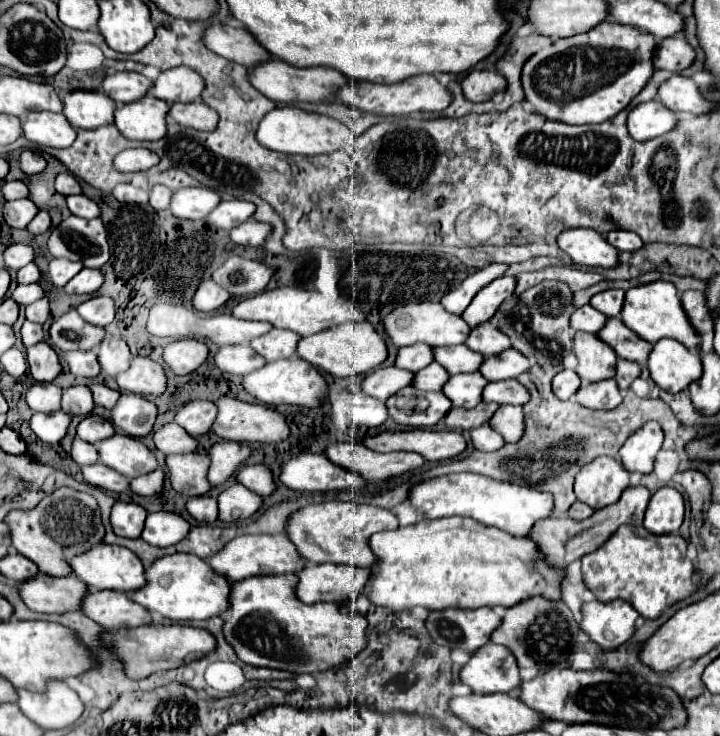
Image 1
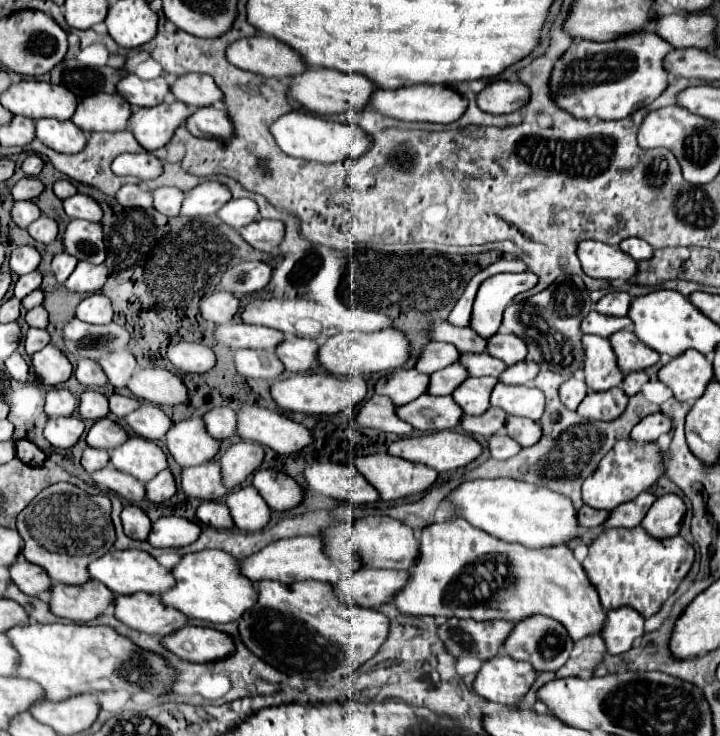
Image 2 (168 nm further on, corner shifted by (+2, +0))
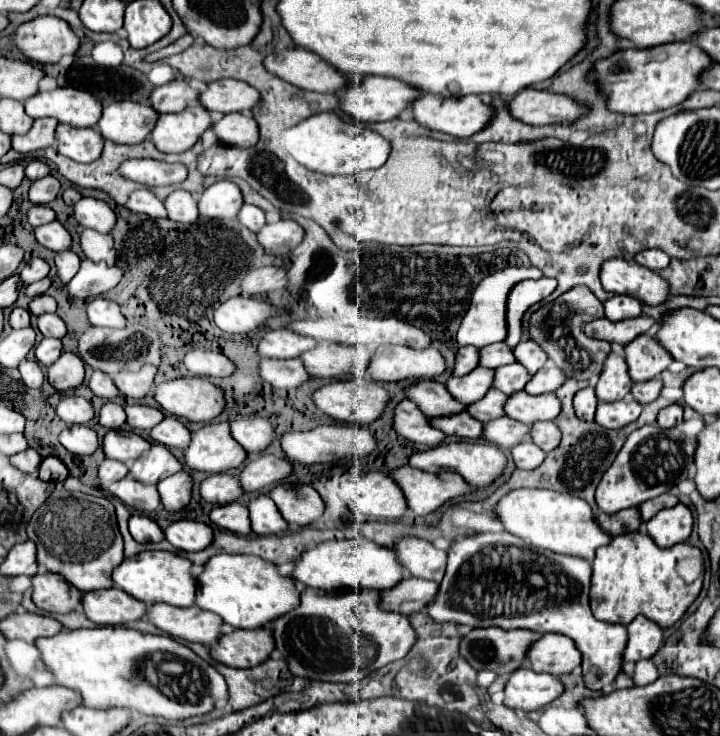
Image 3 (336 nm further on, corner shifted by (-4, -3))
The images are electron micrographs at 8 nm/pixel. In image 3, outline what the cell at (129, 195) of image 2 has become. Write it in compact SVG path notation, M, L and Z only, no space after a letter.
M149 189L133 191L127 199L127 209L135 213L145 213L149 217L167 217L163 201L159 201Z

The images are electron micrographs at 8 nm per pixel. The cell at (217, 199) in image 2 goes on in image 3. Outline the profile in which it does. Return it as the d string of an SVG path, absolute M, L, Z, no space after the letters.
M223 179L207 187L199 197L199 215L209 219L233 219L243 205L241 191L235 183Z

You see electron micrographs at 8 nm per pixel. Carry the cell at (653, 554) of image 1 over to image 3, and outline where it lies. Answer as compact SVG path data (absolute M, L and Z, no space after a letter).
M641 531L617 535L609 545L597 549L590 580L590 606L593 615L601 621L627 625L637 615L645 615L659 627L677 623L687 607L697 599L703 579L685 583L677 573L677 563L687 557L701 557L701 551L689 543L679 543L661 549L655 541Z

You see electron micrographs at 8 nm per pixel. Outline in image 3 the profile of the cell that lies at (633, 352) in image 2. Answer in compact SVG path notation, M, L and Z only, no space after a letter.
M639 335L625 345L625 361L633 381L647 381L665 371L673 357L653 337Z

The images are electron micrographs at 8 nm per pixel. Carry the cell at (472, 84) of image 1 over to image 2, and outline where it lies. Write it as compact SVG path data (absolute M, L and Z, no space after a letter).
M497 80L477 96L477 104L489 114L511 114L529 102L529 94L523 82Z

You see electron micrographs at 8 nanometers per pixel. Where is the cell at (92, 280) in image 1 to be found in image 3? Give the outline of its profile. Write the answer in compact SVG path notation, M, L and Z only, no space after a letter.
M89 259L81 261L79 273L69 281L69 293L79 299L97 297L113 289L123 277L119 267L109 267L107 263L93 263Z

